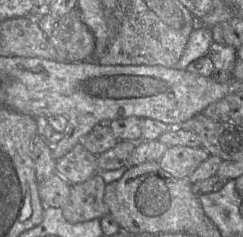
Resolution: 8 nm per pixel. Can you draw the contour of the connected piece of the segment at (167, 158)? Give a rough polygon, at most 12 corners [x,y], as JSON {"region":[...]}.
{"region":[[169,147],[159,166],[188,179],[210,154],[203,147]]}

